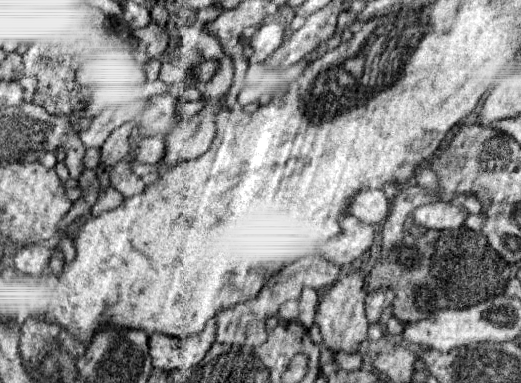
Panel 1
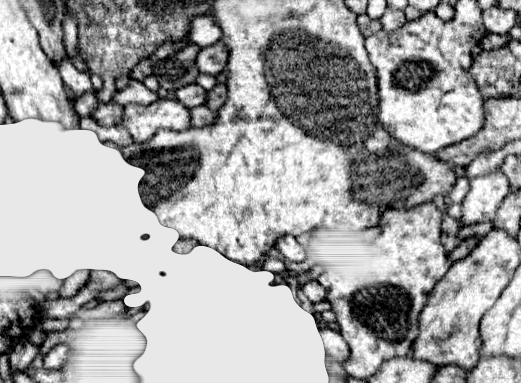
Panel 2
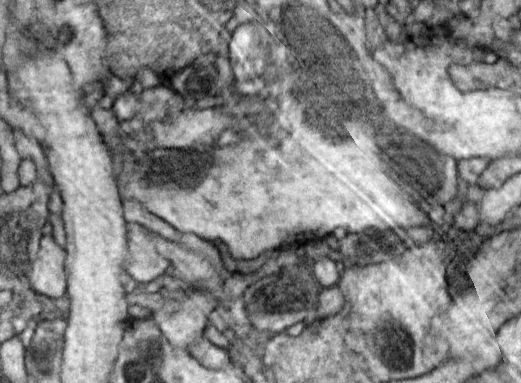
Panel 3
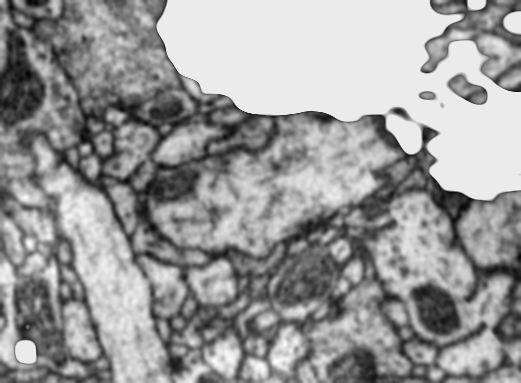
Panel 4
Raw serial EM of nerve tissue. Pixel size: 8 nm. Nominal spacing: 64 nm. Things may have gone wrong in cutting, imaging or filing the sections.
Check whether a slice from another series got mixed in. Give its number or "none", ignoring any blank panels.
1

